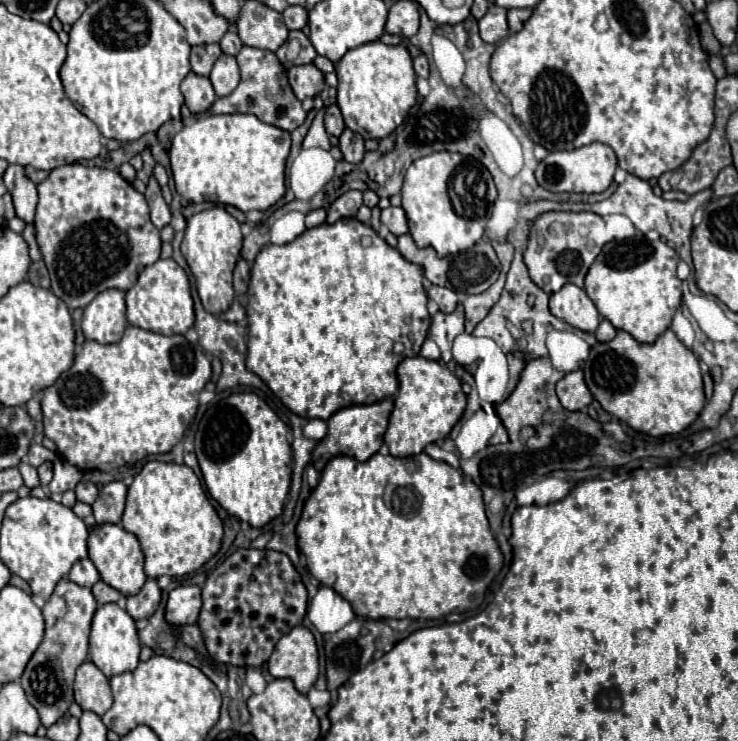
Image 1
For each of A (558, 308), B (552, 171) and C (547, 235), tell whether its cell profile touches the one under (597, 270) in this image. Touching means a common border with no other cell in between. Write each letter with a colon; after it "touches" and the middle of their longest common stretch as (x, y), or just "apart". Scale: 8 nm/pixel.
A: touches (593, 303)
B: apart
C: touches (593, 262)

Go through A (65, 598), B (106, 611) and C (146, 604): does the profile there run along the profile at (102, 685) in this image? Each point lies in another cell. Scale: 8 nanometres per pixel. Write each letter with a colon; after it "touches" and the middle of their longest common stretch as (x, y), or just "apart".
A: touches (74, 678)
B: touches (98, 668)
C: apart

